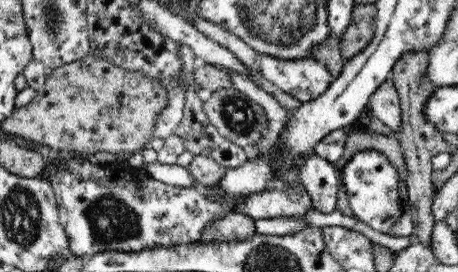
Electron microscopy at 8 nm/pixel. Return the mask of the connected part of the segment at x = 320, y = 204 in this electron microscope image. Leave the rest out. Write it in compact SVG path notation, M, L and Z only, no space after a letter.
M311 154L301 166L301 184L310 198L310 205L315 212L331 214L337 210L340 178L338 169L328 160Z

